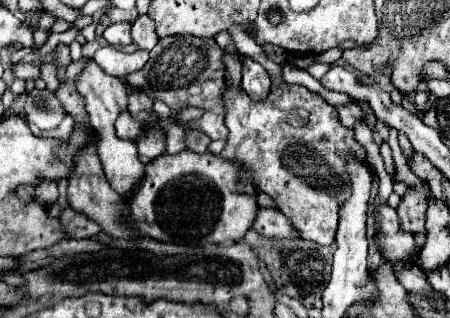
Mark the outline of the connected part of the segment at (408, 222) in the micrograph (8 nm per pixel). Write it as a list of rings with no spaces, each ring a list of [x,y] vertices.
[[[409,187],[407,193],[403,195],[399,207],[397,207],[401,227],[405,231],[413,233],[419,249],[425,243],[425,211],[427,211],[427,201],[429,201],[429,187]]]

